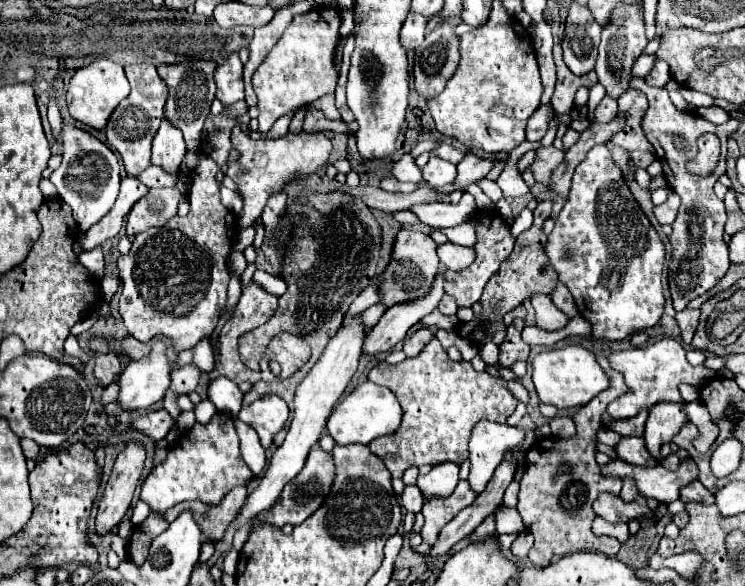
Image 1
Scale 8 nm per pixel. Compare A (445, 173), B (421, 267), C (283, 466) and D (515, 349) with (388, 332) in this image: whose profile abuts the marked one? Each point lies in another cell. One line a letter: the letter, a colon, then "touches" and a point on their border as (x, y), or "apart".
A: apart
B: touches (418, 299)
C: touches (362, 342)
D: apart

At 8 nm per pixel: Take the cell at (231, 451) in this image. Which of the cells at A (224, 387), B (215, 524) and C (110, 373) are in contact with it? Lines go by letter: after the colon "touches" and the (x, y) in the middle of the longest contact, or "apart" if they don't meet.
A: touches (226, 415)
B: touches (202, 501)
C: apart

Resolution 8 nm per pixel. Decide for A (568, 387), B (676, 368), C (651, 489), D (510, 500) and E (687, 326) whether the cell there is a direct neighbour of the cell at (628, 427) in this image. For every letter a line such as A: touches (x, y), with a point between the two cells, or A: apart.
A: apart
B: touches (624, 417)
C: apart
D: apart
E: apart

